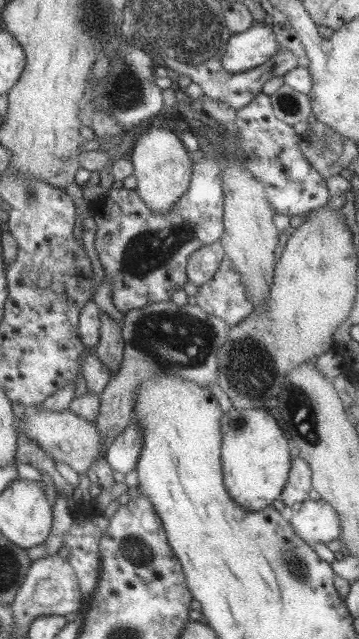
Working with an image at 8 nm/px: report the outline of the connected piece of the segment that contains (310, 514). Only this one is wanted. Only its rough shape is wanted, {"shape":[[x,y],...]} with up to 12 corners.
{"shape":[[307,499],[288,522],[311,547],[338,540],[337,514],[326,501]]}

